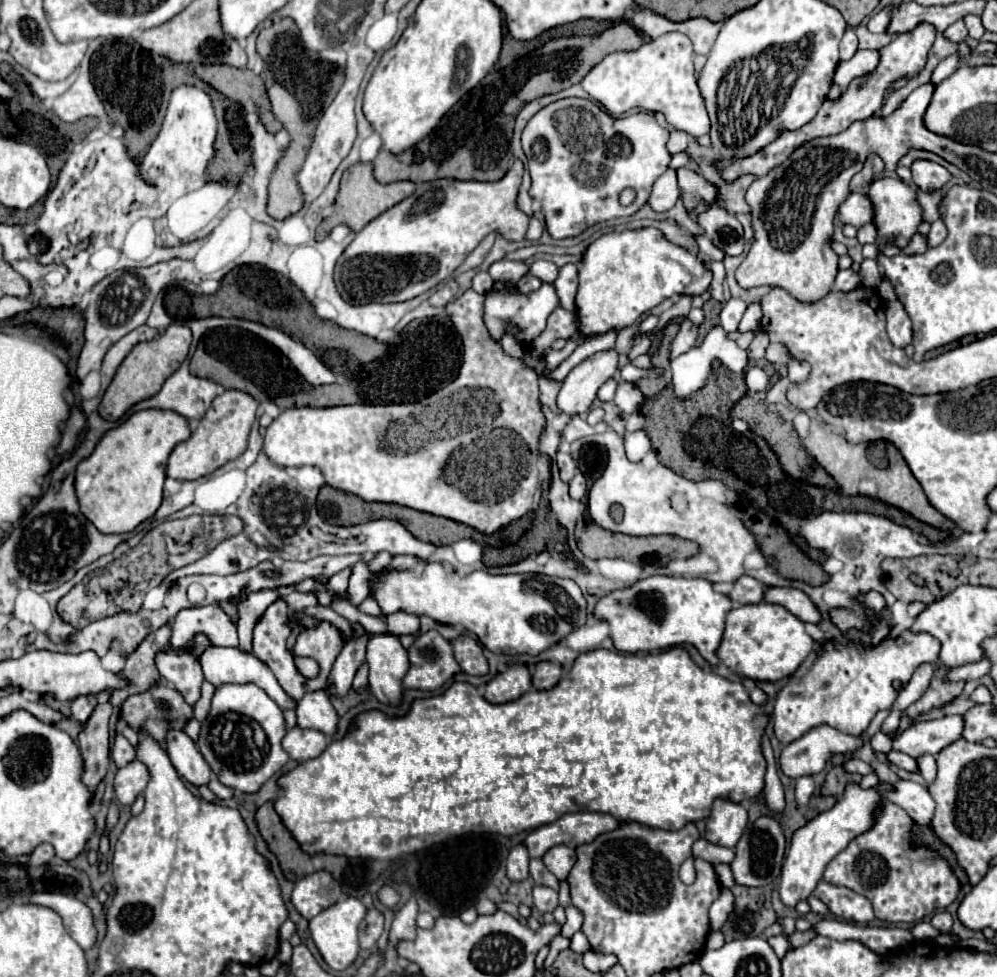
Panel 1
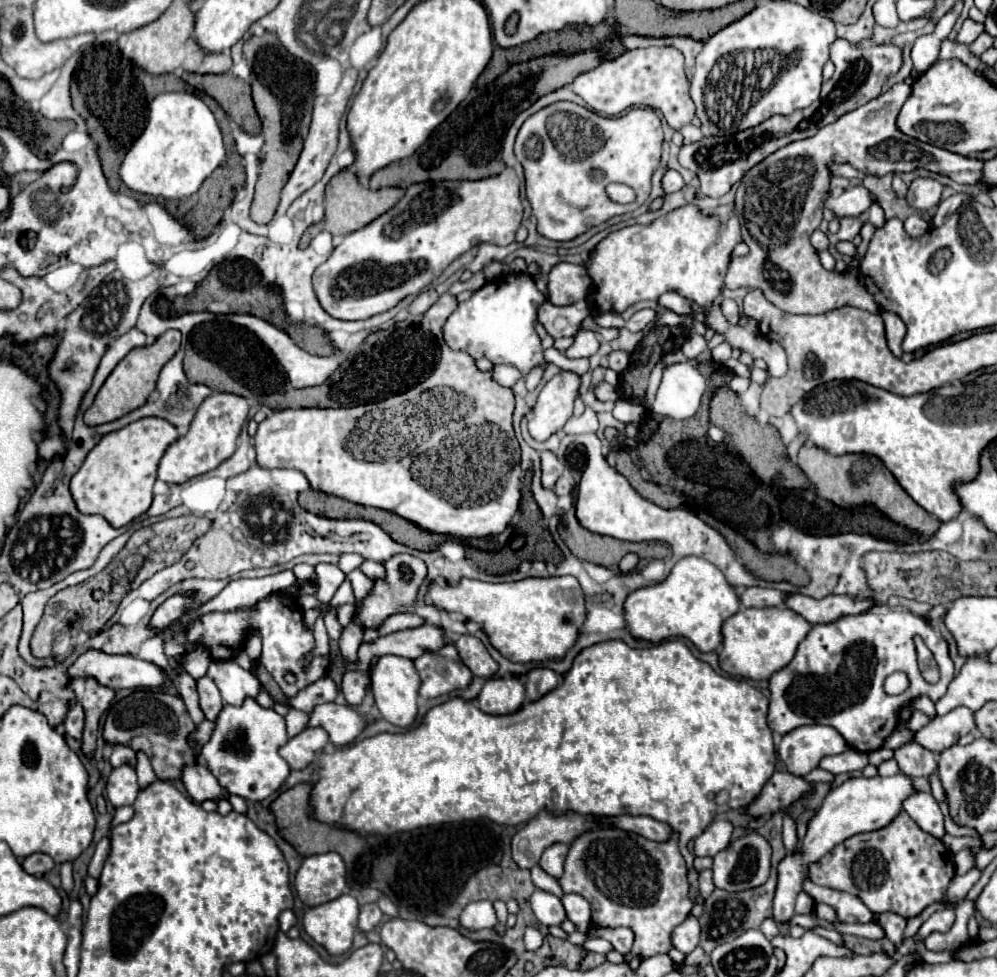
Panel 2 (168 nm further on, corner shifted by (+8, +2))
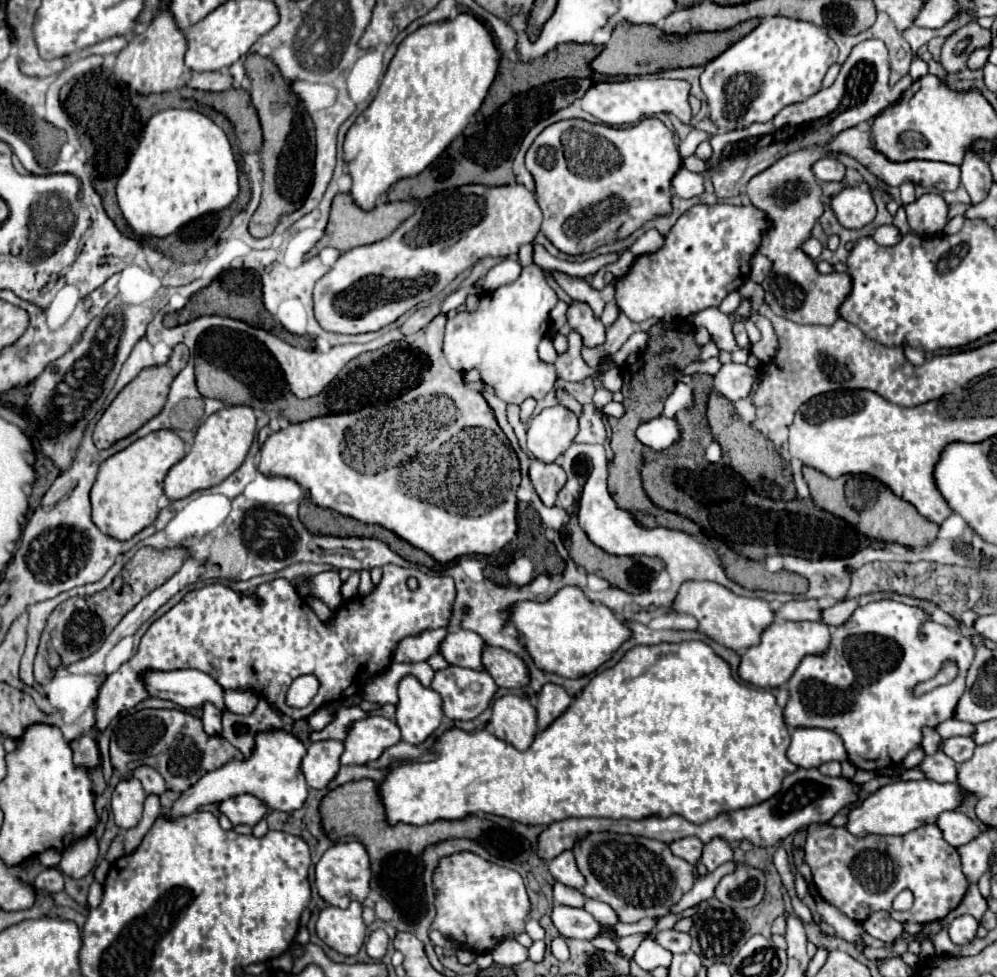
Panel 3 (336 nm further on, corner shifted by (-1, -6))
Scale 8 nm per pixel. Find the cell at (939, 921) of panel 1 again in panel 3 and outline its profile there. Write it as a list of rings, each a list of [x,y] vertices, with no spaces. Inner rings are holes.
[[[964,914],[954,918],[948,924],[948,936],[954,944],[968,944],[970,940],[976,938],[976,928],[978,928],[978,922],[972,916]]]

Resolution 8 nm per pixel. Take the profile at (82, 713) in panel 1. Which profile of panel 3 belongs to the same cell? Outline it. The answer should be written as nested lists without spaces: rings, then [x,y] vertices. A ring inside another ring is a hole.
[[[82,734],[76,740],[76,750],[74,750],[74,762],[84,768],[94,768],[100,762],[98,754],[98,744],[90,734]]]

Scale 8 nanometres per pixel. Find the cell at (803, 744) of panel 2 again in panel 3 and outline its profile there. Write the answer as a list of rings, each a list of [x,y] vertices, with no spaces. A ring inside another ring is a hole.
[[[796,728],[792,730],[788,760],[798,768],[820,768],[832,760],[848,760],[848,754],[836,732],[822,728]]]

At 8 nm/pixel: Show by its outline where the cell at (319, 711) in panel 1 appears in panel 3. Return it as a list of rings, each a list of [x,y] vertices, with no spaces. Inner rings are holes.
[[[366,716],[362,720],[356,720],[350,724],[350,730],[344,738],[344,754],[340,758],[342,764],[366,764],[368,760],[376,760],[382,750],[396,744],[400,740],[400,730],[394,722],[390,722],[384,716]]]

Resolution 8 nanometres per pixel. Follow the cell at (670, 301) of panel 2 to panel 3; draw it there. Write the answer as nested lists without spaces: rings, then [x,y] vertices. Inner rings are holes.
[[[704,308],[696,314],[690,314],[686,320],[696,328],[706,328],[712,336],[712,342],[720,350],[728,350],[728,352],[738,350],[738,342],[732,332],[732,320],[728,314],[722,314],[718,308]]]

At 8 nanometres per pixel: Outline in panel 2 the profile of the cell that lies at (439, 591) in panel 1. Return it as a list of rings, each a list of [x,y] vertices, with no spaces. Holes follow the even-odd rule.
[[[573,576],[525,578],[507,584],[489,584],[463,578],[455,588],[431,582],[429,598],[447,612],[459,612],[467,620],[481,622],[491,644],[511,662],[563,660],[577,642],[587,610],[581,586]]]

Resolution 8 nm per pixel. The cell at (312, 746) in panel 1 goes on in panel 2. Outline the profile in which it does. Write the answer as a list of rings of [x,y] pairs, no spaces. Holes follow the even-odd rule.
[[[307,728],[299,736],[291,738],[279,750],[279,754],[287,760],[287,764],[293,770],[303,770],[315,760],[315,756],[325,748],[327,742],[329,742],[329,736],[323,728]]]

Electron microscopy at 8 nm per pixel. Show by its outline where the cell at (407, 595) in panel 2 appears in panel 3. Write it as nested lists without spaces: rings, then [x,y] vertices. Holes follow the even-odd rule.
[[[386,564],[382,570],[384,576],[372,594],[346,602],[327,624],[320,624],[312,608],[284,578],[262,584],[256,588],[254,598],[222,584],[208,584],[188,592],[184,600],[146,630],[138,652],[130,662],[122,664],[118,672],[106,676],[98,698],[94,700],[96,730],[106,730],[110,720],[148,698],[140,676],[150,668],[196,668],[212,676],[226,690],[262,692],[270,704],[290,718],[308,718],[326,702],[346,698],[356,692],[356,682],[358,686],[362,684],[364,662],[388,668],[392,662],[392,650],[404,636],[416,636],[428,628],[442,628],[450,618],[456,596],[454,580],[450,576],[430,576],[420,568],[402,568],[394,564]],[[408,576],[418,578],[418,590],[408,590]],[[376,608],[380,608],[380,618]],[[302,674],[318,676],[320,690],[306,708],[294,710],[286,704],[286,692]]]

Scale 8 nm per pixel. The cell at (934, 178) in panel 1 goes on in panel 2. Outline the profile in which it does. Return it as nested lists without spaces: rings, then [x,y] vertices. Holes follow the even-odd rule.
[[[917,178],[913,180],[913,184],[909,186],[909,192],[907,192],[907,204],[915,210],[929,210],[933,206],[937,206],[941,202],[941,192],[943,192],[943,186],[933,180],[933,178]]]

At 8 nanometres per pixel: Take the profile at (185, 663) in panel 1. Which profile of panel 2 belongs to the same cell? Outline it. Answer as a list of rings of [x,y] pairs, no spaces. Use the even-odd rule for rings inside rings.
[[[179,672],[179,678],[175,680],[177,682],[177,688],[179,688],[179,694],[187,706],[187,712],[191,716],[191,720],[195,722],[195,726],[199,726],[205,716],[203,716],[203,710],[199,706],[199,694],[197,694],[197,682],[193,676],[189,676],[187,672]]]

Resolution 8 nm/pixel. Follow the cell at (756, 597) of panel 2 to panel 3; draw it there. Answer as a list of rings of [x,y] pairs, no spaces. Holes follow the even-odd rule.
[[[792,600],[780,604],[778,610],[774,610],[776,620],[820,620],[820,608],[816,600]]]

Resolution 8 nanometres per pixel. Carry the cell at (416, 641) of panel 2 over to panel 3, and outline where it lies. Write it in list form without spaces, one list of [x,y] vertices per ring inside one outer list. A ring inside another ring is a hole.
[[[458,630],[458,632],[448,634],[440,642],[438,652],[444,656],[444,660],[448,664],[466,666],[466,668],[474,668],[474,670],[484,670],[484,666],[480,662],[484,646],[486,644],[478,634],[474,634],[470,630]]]

